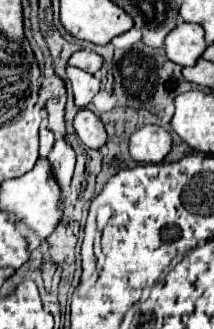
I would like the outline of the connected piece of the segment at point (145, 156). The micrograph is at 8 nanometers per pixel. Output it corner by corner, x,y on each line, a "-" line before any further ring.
142,126
130,136
130,156
136,162
158,164
172,148
172,136
162,126

